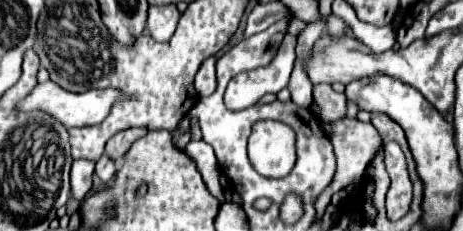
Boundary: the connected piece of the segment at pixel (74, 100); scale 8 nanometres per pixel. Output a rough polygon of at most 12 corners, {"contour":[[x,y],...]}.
{"contour":[[39,84],[19,110],[43,110],[67,128],[95,126],[121,90],[75,94]]}

